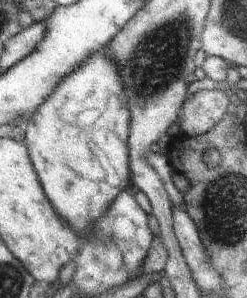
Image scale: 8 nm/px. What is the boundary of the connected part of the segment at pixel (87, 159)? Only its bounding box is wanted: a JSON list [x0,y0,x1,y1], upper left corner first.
[23,48,131,240]

